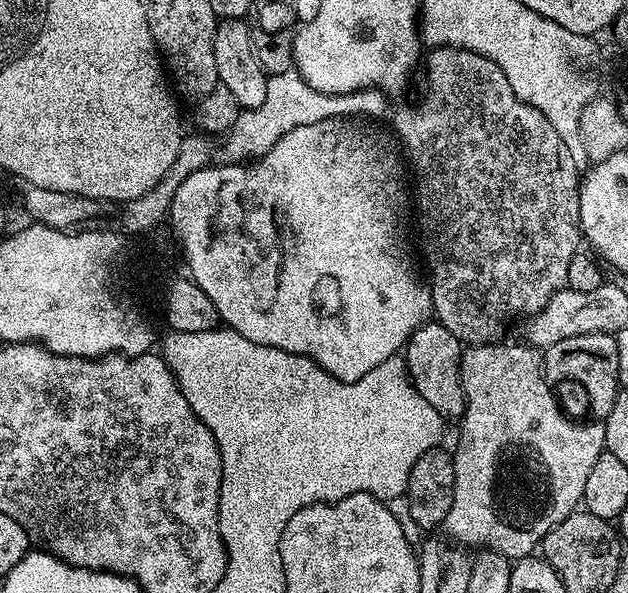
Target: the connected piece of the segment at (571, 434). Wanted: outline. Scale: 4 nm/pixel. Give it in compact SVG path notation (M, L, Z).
M526 343L502 344L463 348L458 362L466 411L460 418L462 438L458 441L458 450L452 453L456 487L444 529L454 537L470 537L474 545L490 537L494 544L491 546L497 547L503 557L521 559L531 556L541 546L544 535L583 504L584 486L606 448L606 426L602 423L577 425L566 417L550 390L553 388L546 379L544 361L537 348Z

